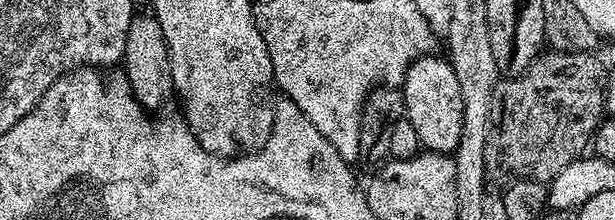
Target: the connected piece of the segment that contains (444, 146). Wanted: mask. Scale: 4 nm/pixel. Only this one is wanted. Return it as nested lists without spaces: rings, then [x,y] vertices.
[[[436,57],[419,58],[406,72],[402,87],[403,113],[410,124],[414,124],[414,132],[418,132],[418,140],[425,151],[451,155],[458,148],[462,136],[462,88],[458,88],[458,76],[454,76],[451,63]]]

